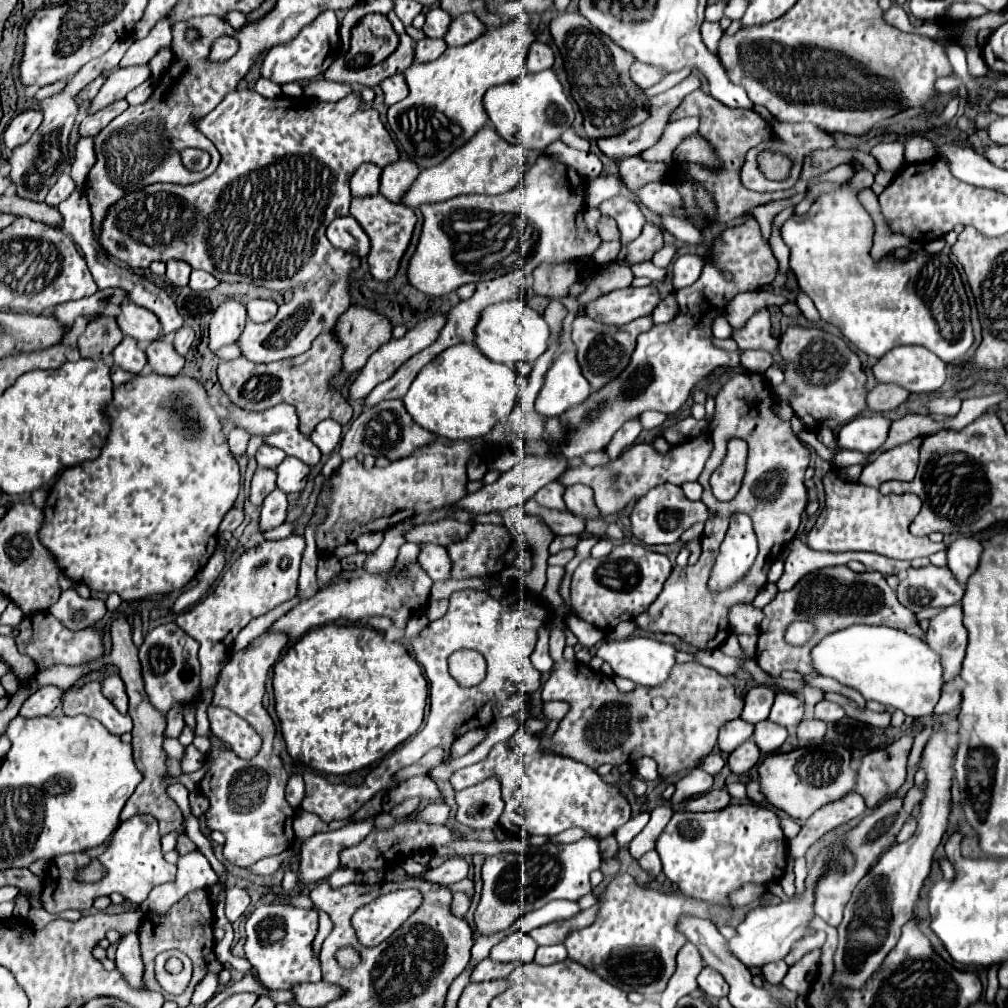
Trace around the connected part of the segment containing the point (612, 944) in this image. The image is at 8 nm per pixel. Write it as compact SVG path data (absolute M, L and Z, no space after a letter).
M617 873L603 893L597 895L599 899L599 913L593 925L575 931L565 941L565 947L569 951L569 959L581 963L583 967L591 967L601 979L613 983L615 987L621 987L621 991L637 991L643 995L661 993L667 987L667 981L675 973L675 955L685 945L685 937L677 931L675 923L681 915L697 915L703 919L709 919L709 903L689 899L681 893L661 893L653 889L643 889L637 885L637 881L629 873Z

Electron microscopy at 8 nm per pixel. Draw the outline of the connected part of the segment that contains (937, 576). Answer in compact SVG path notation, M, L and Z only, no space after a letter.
M925 565L919 569L909 567L907 575L897 587L899 601L911 611L921 611L925 607L949 607L961 603L965 587L955 579L949 567Z

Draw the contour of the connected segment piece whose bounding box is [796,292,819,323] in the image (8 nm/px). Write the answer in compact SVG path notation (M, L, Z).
M799 292L796 304L808 321L815 323L819 320L819 313L813 301L806 294Z

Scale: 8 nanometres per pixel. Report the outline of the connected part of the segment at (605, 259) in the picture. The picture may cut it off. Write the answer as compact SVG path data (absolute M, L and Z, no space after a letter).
M603 241L599 245L599 249L595 251L595 259L601 263L601 267L609 267L605 263L613 263L617 259L617 253L621 249L619 241Z

